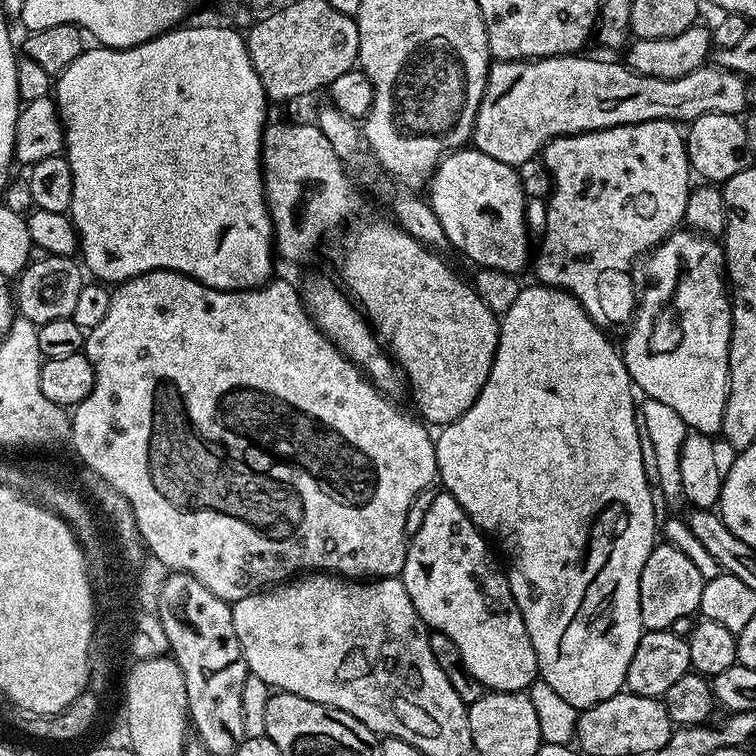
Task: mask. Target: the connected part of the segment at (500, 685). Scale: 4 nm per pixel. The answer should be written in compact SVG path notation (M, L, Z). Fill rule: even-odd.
M437 492L437 496L429 502L420 525L417 528L415 525L408 540L402 573L406 594L410 594L410 602L414 602L414 610L425 625L433 632L446 634L446 638L454 642L458 654L462 654L462 662L468 673L478 678L485 690L525 691L531 688L538 678L536 655L530 642L530 634L526 634L526 622L510 594L505 569L496 565L496 560L488 549L489 541L484 533L474 526L466 510L458 506L458 502L449 492Z

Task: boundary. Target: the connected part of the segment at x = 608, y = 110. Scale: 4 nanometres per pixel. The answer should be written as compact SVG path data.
M573 54L571 56L545 56L542 60L496 60L488 69L488 81L486 90L482 94L482 102L478 106L478 118L472 131L471 143L482 154L490 154L490 158L498 158L498 162L506 162L513 166L528 164L532 159L539 157L543 153L546 145L551 140L556 140L559 136L573 136L579 132L593 132L594 130L606 130L619 124L637 124L638 122L650 122L651 120L671 120L673 122L691 122L702 114L730 114L740 116L749 111L748 103L752 100L752 88L749 77L731 72L725 68L717 66L715 63L705 63L703 68L690 70L690 74L682 74L682 78L667 80L666 78L650 78L638 74L627 63L615 64L612 60L591 60L585 54Z

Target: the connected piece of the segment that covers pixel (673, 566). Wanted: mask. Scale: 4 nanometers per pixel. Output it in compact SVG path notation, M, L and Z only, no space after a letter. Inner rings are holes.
M667 542L657 543L646 558L646 566L642 566L640 579L640 613L645 629L662 632L676 626L683 616L695 613L700 607L704 581L698 566L682 550Z

